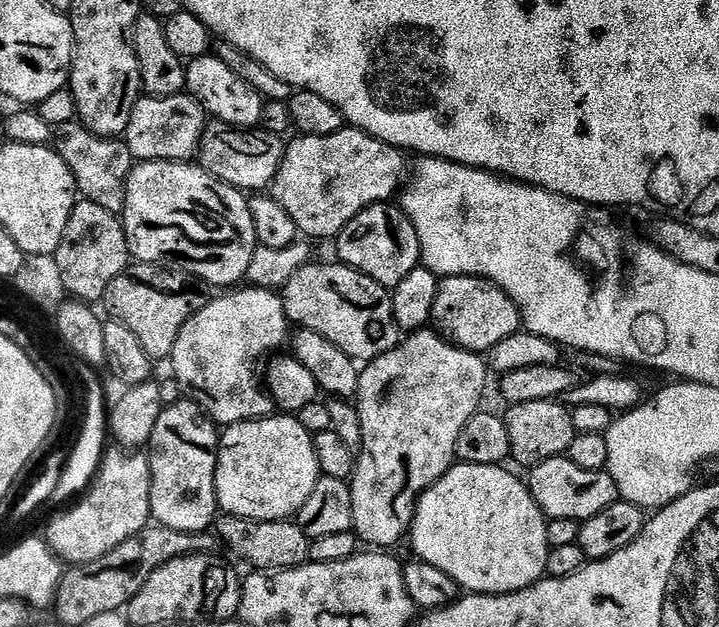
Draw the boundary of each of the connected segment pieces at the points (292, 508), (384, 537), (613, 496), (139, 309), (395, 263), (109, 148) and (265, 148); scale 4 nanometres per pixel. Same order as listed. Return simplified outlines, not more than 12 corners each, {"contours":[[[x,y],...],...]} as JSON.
{"contours":[[[292,414],[227,425],[219,511],[299,514],[321,478]],[[435,330],[360,368],[352,526],[392,550],[481,411]],[[567,455],[526,483],[548,520],[585,521],[620,500],[612,475]],[[183,268],[155,288],[114,278],[102,304],[167,361],[182,326],[214,298]],[[395,203],[335,237],[339,263],[394,289],[421,267],[418,234]],[[79,119],[54,150],[83,199],[123,213],[134,161],[123,139]],[[205,123],[198,163],[232,188],[264,190],[279,135]]]}

